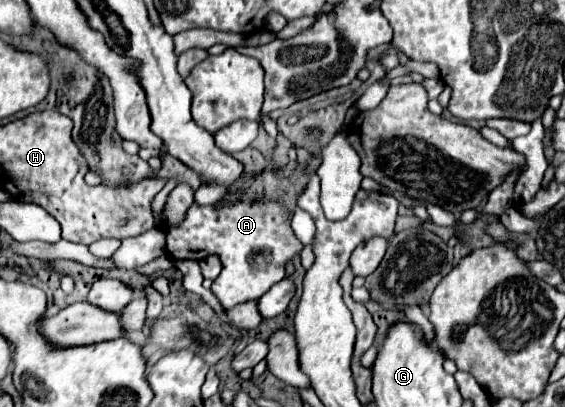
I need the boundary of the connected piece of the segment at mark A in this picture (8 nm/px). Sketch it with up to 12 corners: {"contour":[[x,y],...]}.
{"contour":[[267,196],[193,202],[165,226],[175,260],[223,261],[225,310],[259,300],[303,250]]}

